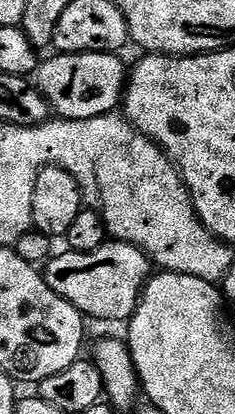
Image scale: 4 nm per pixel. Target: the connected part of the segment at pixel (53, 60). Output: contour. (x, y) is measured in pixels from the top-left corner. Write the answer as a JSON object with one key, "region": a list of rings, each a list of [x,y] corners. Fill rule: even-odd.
{"region":[[[61,53],[40,60],[33,84],[44,97],[56,118],[65,121],[93,119],[120,108],[129,76],[119,53]]]}

